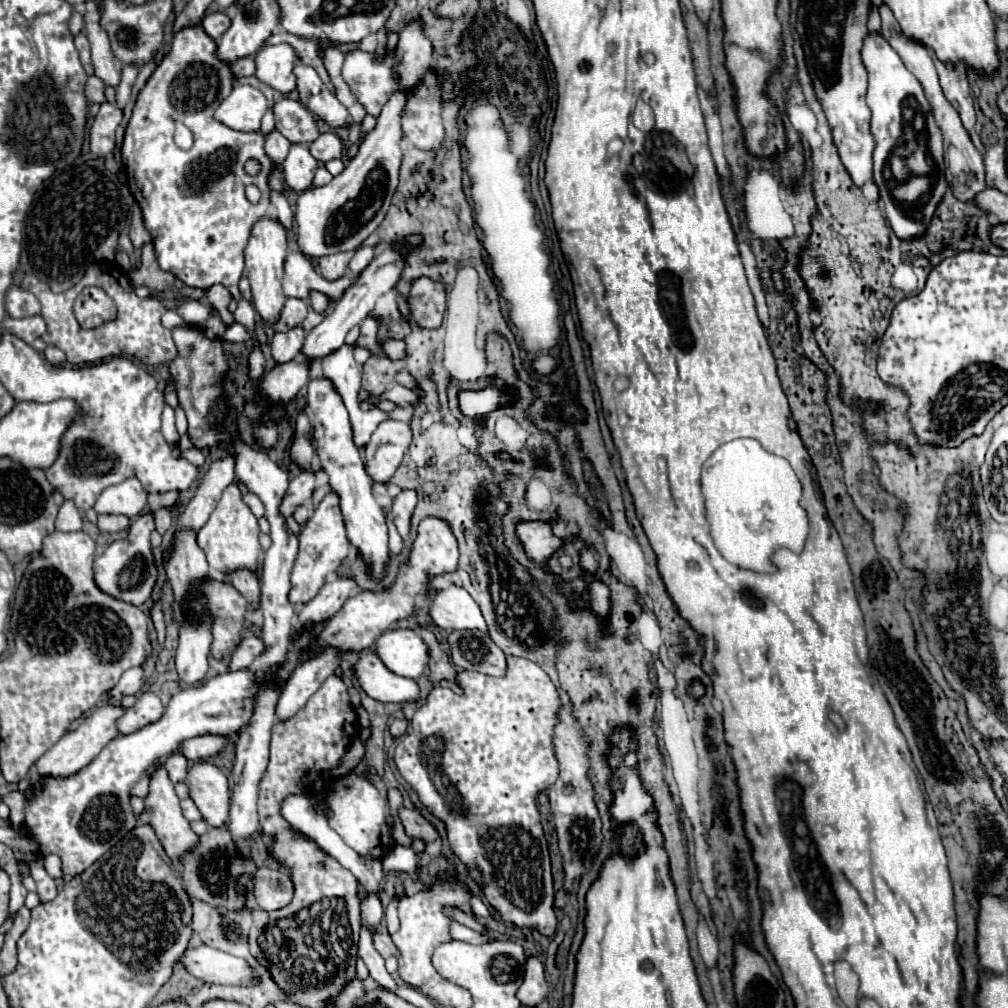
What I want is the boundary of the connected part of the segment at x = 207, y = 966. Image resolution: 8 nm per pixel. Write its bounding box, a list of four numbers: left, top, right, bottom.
[181,944,259,986]

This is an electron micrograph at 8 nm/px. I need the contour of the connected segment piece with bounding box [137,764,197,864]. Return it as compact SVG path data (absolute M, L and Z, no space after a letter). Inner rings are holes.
M157 766L153 772L149 772L149 794L145 798L145 810L143 814L137 818L137 824L147 824L155 830L161 846L165 848L167 856L177 864L179 858L185 854L185 852L191 852L197 844L197 834L191 830L187 818L183 816L181 812L181 806L179 806L179 798L173 790L173 782L169 780L167 776L167 770L165 766Z

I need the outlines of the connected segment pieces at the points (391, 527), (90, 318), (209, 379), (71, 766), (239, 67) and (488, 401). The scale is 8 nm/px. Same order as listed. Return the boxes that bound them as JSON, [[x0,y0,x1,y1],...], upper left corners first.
[[385,515,403,555],[75,288,115,328],[167,326,227,448],[37,704,125,776],[231,56,255,78],[459,386,517,416]]

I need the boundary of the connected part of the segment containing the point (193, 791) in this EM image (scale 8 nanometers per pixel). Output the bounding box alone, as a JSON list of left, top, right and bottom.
[187,760,229,826]

